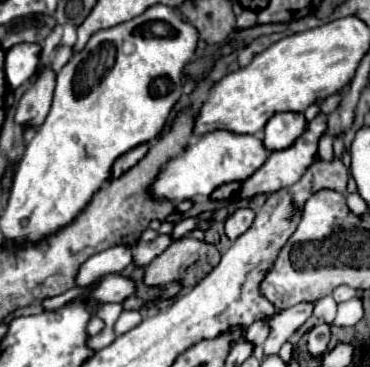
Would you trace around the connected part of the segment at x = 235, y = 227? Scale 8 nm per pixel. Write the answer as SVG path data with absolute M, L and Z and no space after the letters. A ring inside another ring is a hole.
M240 208L234 214L230 214L226 218L226 236L230 240L236 240L238 236L242 236L254 222L254 212L250 208Z

